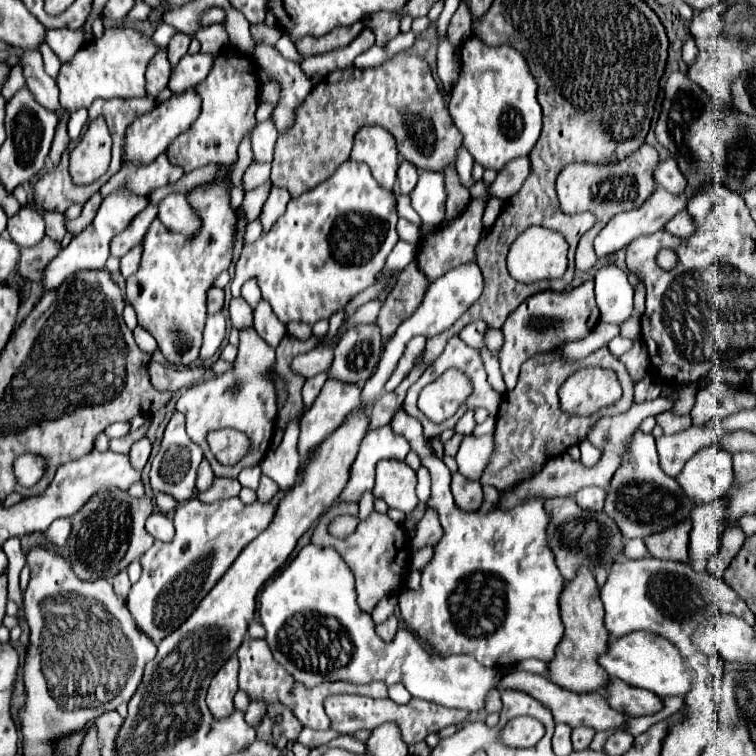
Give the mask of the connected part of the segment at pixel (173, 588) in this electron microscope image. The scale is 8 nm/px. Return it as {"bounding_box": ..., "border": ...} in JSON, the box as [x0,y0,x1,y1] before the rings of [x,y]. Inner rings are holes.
{"bounding_box":[127,490,287,642],"border":[[[279,490],[271,502],[255,500],[253,504],[243,504],[239,496],[233,496],[211,504],[205,504],[199,498],[179,504],[173,518],[175,538],[171,542],[155,542],[141,556],[143,572],[127,598],[127,608],[139,630],[153,642],[161,642],[167,634],[179,628],[229,570],[241,550],[271,524],[285,492],[287,490]]]}

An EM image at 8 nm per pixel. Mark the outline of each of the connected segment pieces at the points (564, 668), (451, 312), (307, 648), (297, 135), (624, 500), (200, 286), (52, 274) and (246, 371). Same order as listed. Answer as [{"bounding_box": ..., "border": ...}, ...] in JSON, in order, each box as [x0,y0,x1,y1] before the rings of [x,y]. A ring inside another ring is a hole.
[{"bounding_box":[549,568,609,692],"border":[[[581,568],[577,578],[563,588],[561,594],[561,618],[565,624],[565,636],[557,648],[555,660],[549,662],[549,676],[555,684],[573,692],[595,692],[609,684],[609,674],[599,666],[599,656],[609,648],[609,632],[603,624],[603,602],[599,598],[595,576],[589,568]]]},{"bounding_box":[361,262,483,410],"border":[[[475,262],[471,264],[463,264],[463,266],[457,266],[453,270],[449,270],[447,274],[443,274],[441,278],[437,278],[433,284],[429,284],[427,288],[427,294],[421,302],[421,306],[415,310],[415,314],[411,318],[407,318],[399,330],[395,332],[395,336],[385,344],[385,350],[383,350],[383,356],[377,364],[377,370],[375,374],[365,382],[363,390],[361,390],[361,408],[363,410],[369,410],[373,408],[375,400],[381,396],[383,392],[383,384],[387,382],[387,378],[391,376],[391,372],[395,370],[397,366],[397,360],[403,356],[403,350],[407,346],[407,342],[413,338],[413,336],[425,336],[425,338],[433,338],[435,334],[441,334],[443,330],[447,330],[483,292],[483,276],[481,276],[481,270]]]},{"bounding_box":[259,544,503,712],"border":[[[315,544],[303,546],[301,552],[293,558],[293,562],[263,586],[259,602],[261,622],[267,630],[265,640],[275,660],[305,686],[317,686],[321,682],[333,680],[347,680],[353,684],[369,684],[373,680],[383,680],[387,686],[391,686],[401,680],[415,698],[423,698],[445,708],[465,708],[469,712],[479,712],[485,708],[487,694],[495,690],[499,686],[499,680],[503,678],[501,670],[481,666],[479,662],[475,662],[475,658],[469,656],[443,658],[437,654],[429,654],[407,628],[397,630],[397,638],[385,644],[375,634],[375,624],[371,616],[357,606],[353,574],[333,548],[321,548]]]},{"bounding_box":[271,52,461,198],"border":[[[401,52],[375,68],[335,70],[307,94],[295,108],[293,126],[281,132],[275,142],[271,168],[273,186],[287,188],[293,198],[313,190],[331,176],[339,164],[349,160],[353,138],[363,126],[381,126],[395,136],[399,154],[405,158],[397,172],[399,190],[403,194],[409,194],[415,188],[417,168],[443,172],[457,160],[457,148],[461,146],[461,132],[455,128],[447,112],[427,62],[415,54]],[[421,122],[431,126],[427,144],[419,144],[413,136]]]},{"bounding_box":[605,430,693,538],"border":[[[635,430],[629,444],[629,460],[619,466],[607,488],[605,512],[617,522],[625,538],[645,538],[689,518],[693,502],[683,494],[675,478],[667,476],[657,462],[655,438]]]},{"bounding_box":[127,176,237,366],"border":[[[219,176],[207,188],[197,186],[185,194],[191,208],[197,210],[203,220],[201,232],[193,240],[167,230],[159,218],[155,218],[143,238],[145,252],[141,266],[127,278],[127,300],[137,314],[139,326],[157,340],[163,356],[175,366],[187,366],[199,358],[207,318],[207,290],[213,286],[219,272],[227,270],[231,264],[237,214],[229,206],[229,192],[223,182],[225,178]]]},{"bounding_box":[43,190,147,290],"border":[[[119,190],[119,192],[109,194],[103,200],[95,220],[79,236],[75,236],[69,242],[69,246],[63,252],[59,252],[59,256],[47,266],[45,276],[43,276],[43,290],[57,288],[59,282],[71,278],[79,270],[101,270],[105,266],[107,258],[109,258],[109,242],[111,242],[111,238],[117,236],[119,232],[123,232],[123,228],[127,228],[131,218],[137,212],[141,212],[145,206],[147,206],[147,196],[137,196],[137,194],[129,192],[129,190]]]},{"bounding_box":[177,330,277,478],"border":[[[243,330],[233,368],[221,376],[215,376],[213,380],[195,384],[177,400],[177,410],[183,412],[187,418],[187,434],[195,444],[203,448],[203,454],[209,460],[215,476],[237,478],[237,474],[245,466],[259,464],[261,458],[267,454],[275,432],[275,418],[277,418],[277,392],[275,392],[275,382],[271,380],[273,366],[275,366],[275,350],[267,346],[263,338],[255,334],[255,330]],[[235,382],[241,384],[239,392],[231,392],[231,384]],[[227,426],[241,430],[251,440],[251,450],[247,452],[247,458],[243,458],[243,462],[237,462],[235,466],[219,466],[211,450],[207,450],[207,440],[205,440],[207,432],[227,428]]]}]

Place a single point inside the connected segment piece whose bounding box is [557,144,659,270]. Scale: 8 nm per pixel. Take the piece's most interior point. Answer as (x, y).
(604, 190)

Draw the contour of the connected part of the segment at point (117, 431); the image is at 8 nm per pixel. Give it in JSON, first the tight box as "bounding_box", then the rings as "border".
{"bounding_box":[105,422,130,438],"border":[[[129,422],[113,423],[105,430],[106,436],[109,438],[118,438],[121,436],[126,436],[130,432]]]}

